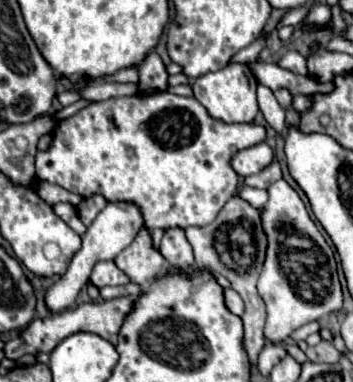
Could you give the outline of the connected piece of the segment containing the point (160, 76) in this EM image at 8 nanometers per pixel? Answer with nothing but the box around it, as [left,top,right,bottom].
[138,50,168,94]

